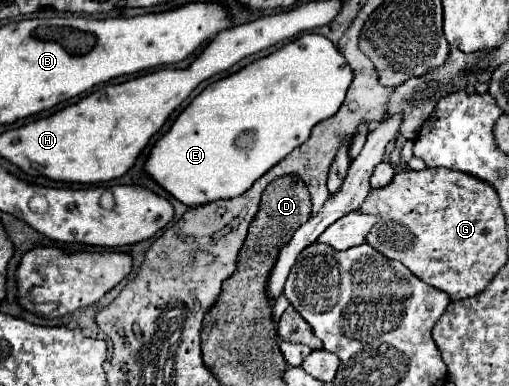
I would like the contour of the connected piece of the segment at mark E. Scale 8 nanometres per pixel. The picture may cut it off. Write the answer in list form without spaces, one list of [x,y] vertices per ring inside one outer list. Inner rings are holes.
[[[303,34],[277,52],[241,68],[239,72],[211,82],[201,94],[193,98],[193,102],[175,118],[171,128],[153,144],[143,170],[185,206],[201,206],[215,200],[231,200],[235,196],[241,196],[269,168],[273,168],[289,152],[301,146],[309,138],[309,132],[317,122],[331,118],[339,110],[351,80],[353,70],[349,62],[329,38],[321,34]],[[241,132],[251,132],[253,144],[249,148],[235,146],[235,138]]]

